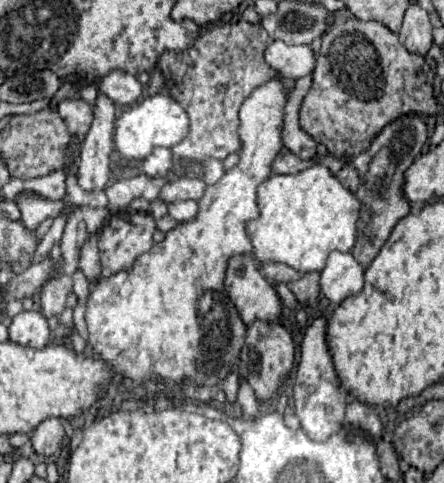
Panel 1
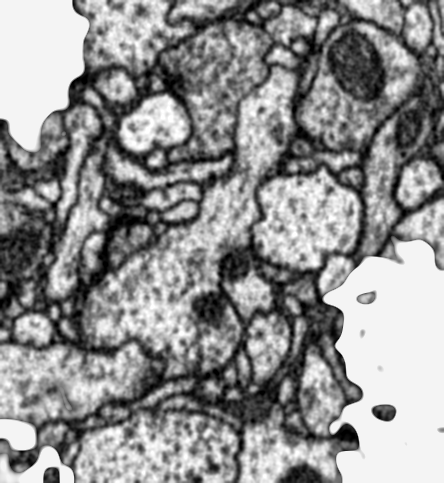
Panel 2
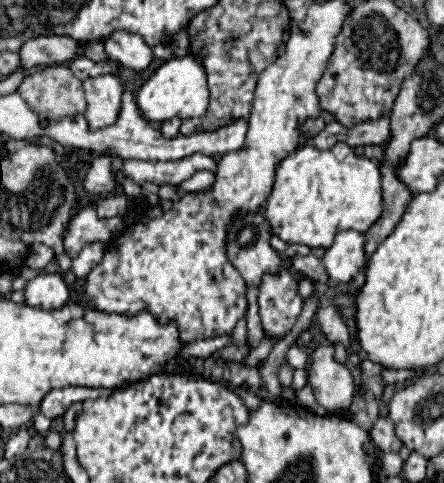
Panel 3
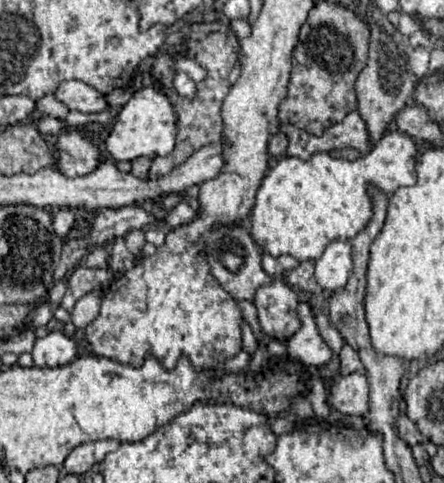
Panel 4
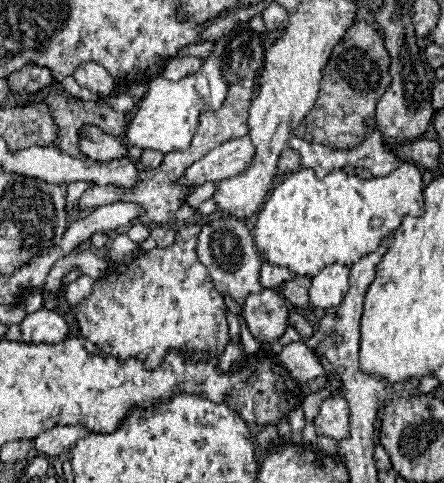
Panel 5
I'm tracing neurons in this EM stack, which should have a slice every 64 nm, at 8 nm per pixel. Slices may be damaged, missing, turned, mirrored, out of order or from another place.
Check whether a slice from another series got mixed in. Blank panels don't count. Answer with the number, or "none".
none

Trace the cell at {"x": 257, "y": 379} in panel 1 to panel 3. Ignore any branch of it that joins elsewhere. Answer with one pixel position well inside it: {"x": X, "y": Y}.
{"x": 279, "y": 303}

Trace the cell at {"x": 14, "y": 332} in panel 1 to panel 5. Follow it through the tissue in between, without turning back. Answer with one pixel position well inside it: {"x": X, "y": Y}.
{"x": 44, "y": 326}

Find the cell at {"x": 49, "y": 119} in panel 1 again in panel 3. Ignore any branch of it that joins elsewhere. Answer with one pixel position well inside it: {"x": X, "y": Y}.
{"x": 54, "y": 93}

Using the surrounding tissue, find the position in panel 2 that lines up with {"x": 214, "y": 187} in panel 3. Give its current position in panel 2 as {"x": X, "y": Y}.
{"x": 200, "y": 217}

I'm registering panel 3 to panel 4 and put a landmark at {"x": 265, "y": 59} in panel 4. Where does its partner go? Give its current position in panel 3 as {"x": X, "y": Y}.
{"x": 311, "y": 44}

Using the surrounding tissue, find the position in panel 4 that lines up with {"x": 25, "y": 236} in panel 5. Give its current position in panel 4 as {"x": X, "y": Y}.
{"x": 25, "y": 262}

